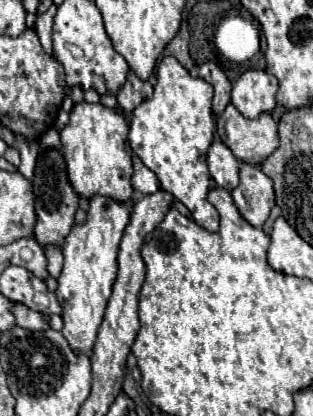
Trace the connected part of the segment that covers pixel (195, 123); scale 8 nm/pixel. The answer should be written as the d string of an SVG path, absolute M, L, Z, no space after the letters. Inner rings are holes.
M164 57L156 71L154 95L142 101L132 113L128 143L142 163L158 177L160 187L184 203L200 227L216 233L218 211L208 203L210 173L206 165L206 153L212 139L212 85L200 77L192 79L174 57Z

